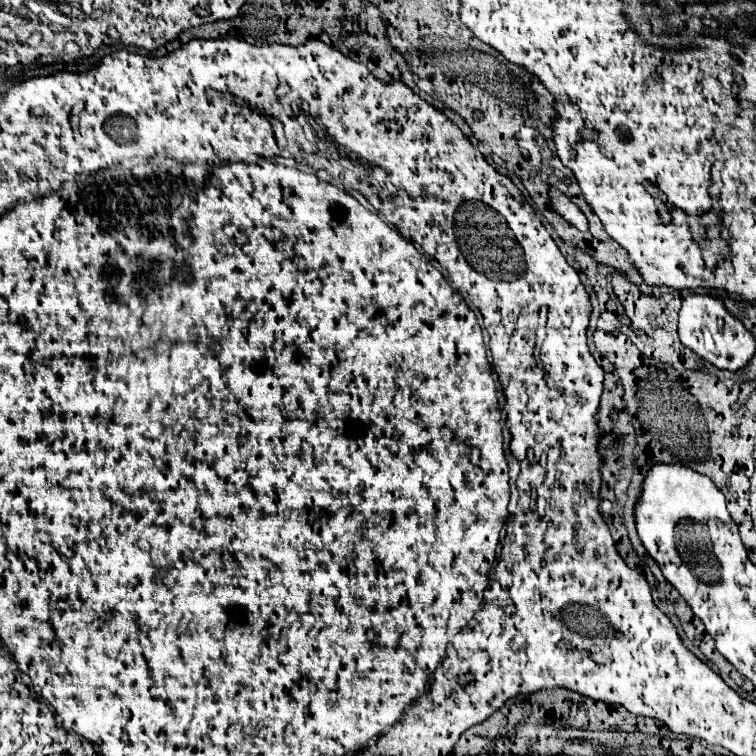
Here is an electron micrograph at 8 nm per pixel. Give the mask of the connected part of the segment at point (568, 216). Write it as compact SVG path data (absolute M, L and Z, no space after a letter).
M552 189L550 195L552 195L552 201L550 201L552 209L556 209L568 223L572 223L574 227L578 227L580 231L586 231L588 221L586 221L586 217L584 217L584 213L582 213L574 203L570 203L562 193L558 193L556 189Z

